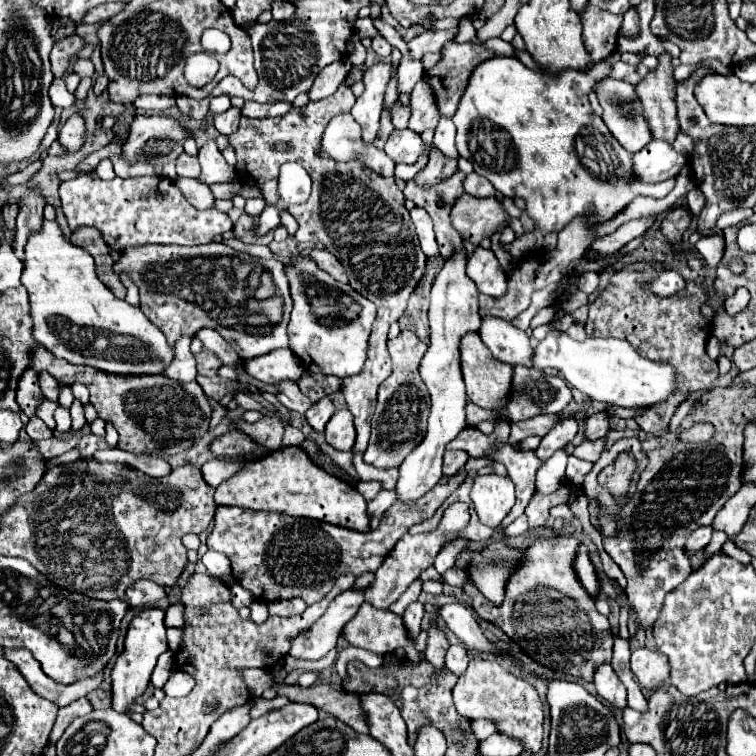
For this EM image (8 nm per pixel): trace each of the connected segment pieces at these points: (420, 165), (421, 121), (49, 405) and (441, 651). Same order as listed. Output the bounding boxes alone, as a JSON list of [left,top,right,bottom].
[[394,152,429,181],[409,80,439,134],[37,400,57,430],[425,622,449,670]]

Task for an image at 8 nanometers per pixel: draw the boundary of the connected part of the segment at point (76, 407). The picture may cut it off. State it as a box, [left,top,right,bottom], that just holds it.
[71,402,85,430]

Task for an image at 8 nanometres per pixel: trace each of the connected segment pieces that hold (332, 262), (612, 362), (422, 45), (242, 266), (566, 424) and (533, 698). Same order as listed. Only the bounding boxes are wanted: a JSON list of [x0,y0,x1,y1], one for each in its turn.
[[309,250,347,284],[533,330,675,408],[409,28,459,58],[115,244,293,358],[535,418,577,460],[453,660,543,752]]

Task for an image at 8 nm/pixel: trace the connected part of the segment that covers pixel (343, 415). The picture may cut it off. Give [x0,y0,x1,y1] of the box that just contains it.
[325,408,355,450]

